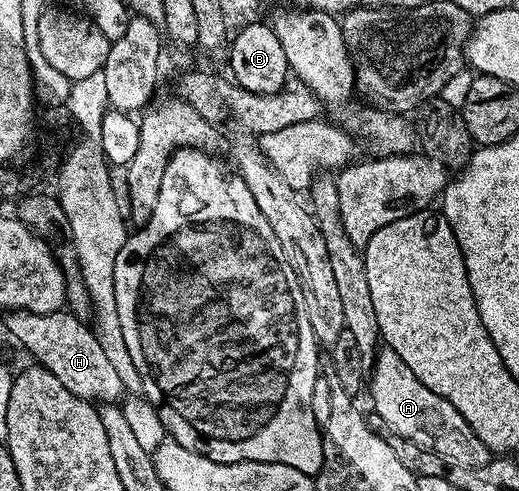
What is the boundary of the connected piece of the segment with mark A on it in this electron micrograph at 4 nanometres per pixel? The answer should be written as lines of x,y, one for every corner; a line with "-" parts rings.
382,346
376,352
371,363
371,380
367,389
373,393
372,410
402,437
407,437
407,441
415,441
415,445
431,449
455,465
478,467
489,462
489,447
483,445
479,437
475,437
475,429
463,421
463,413
459,413
451,401
439,397
439,393
431,393
431,389
427,389
427,385
423,385
423,381
419,381
411,369
407,369
403,357
399,357
395,349

